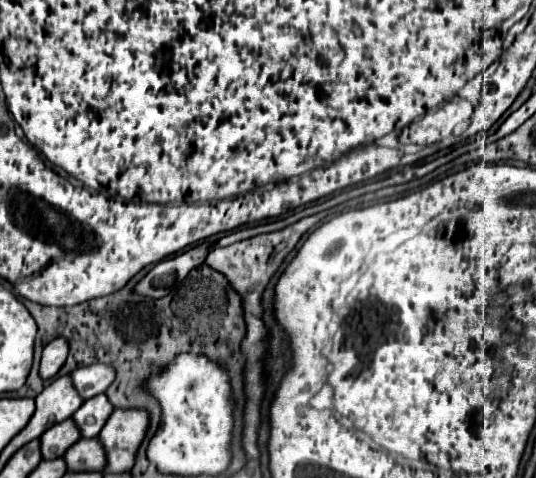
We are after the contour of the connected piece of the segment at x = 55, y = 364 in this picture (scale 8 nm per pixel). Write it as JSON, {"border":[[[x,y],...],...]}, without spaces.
{"border":[[[58,337],[58,339],[50,341],[42,351],[40,377],[52,379],[60,371],[60,367],[64,365],[66,357],[68,357],[68,341],[64,337]]]}

